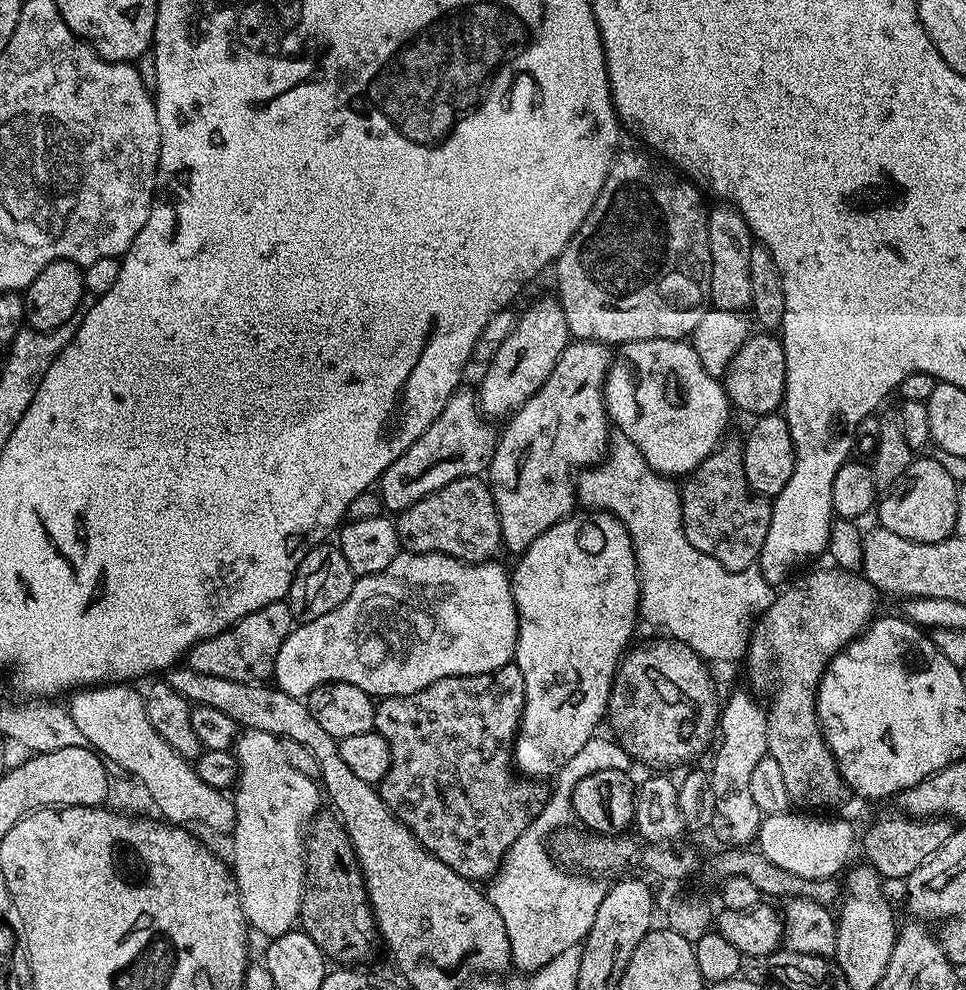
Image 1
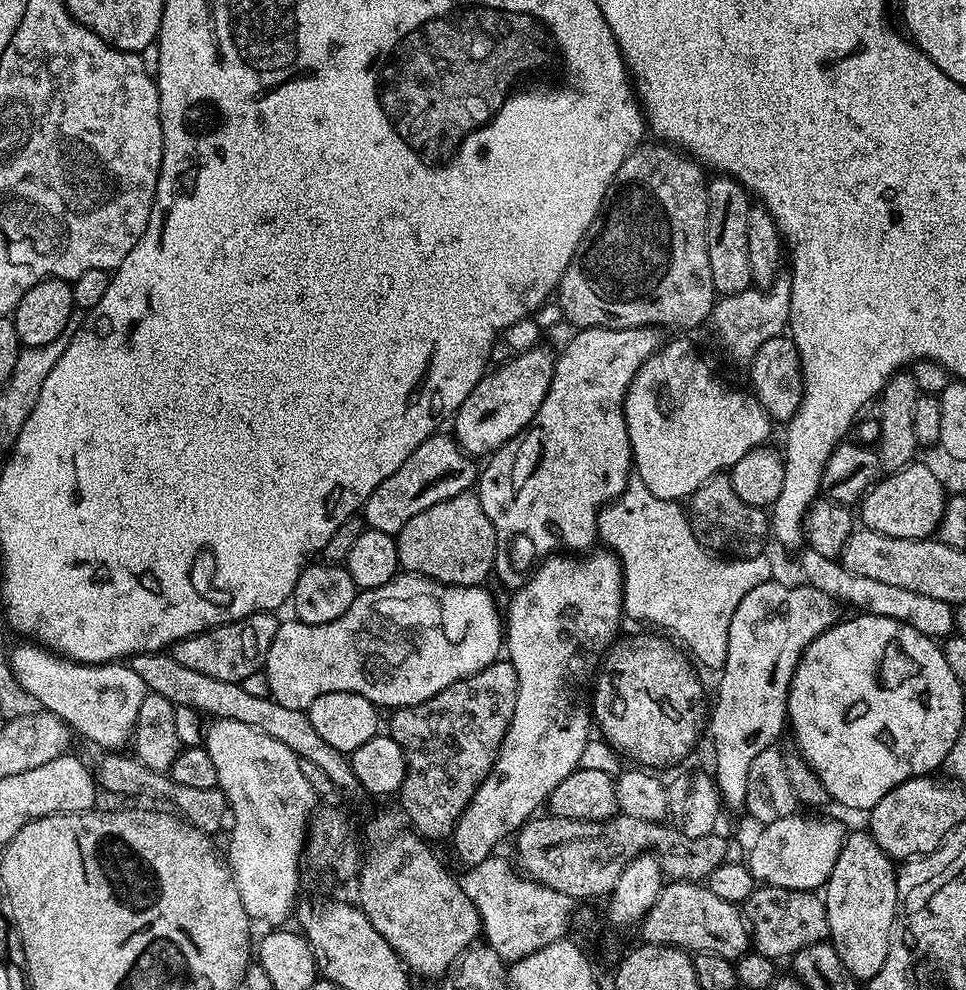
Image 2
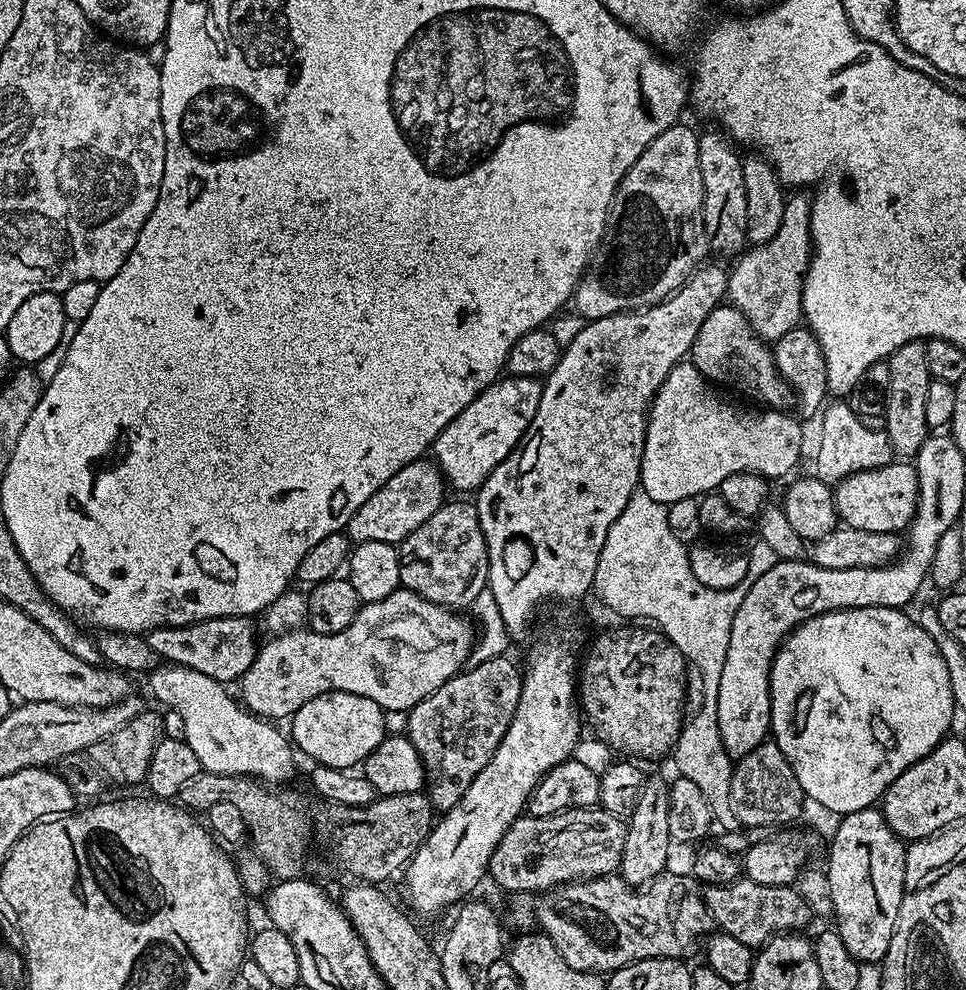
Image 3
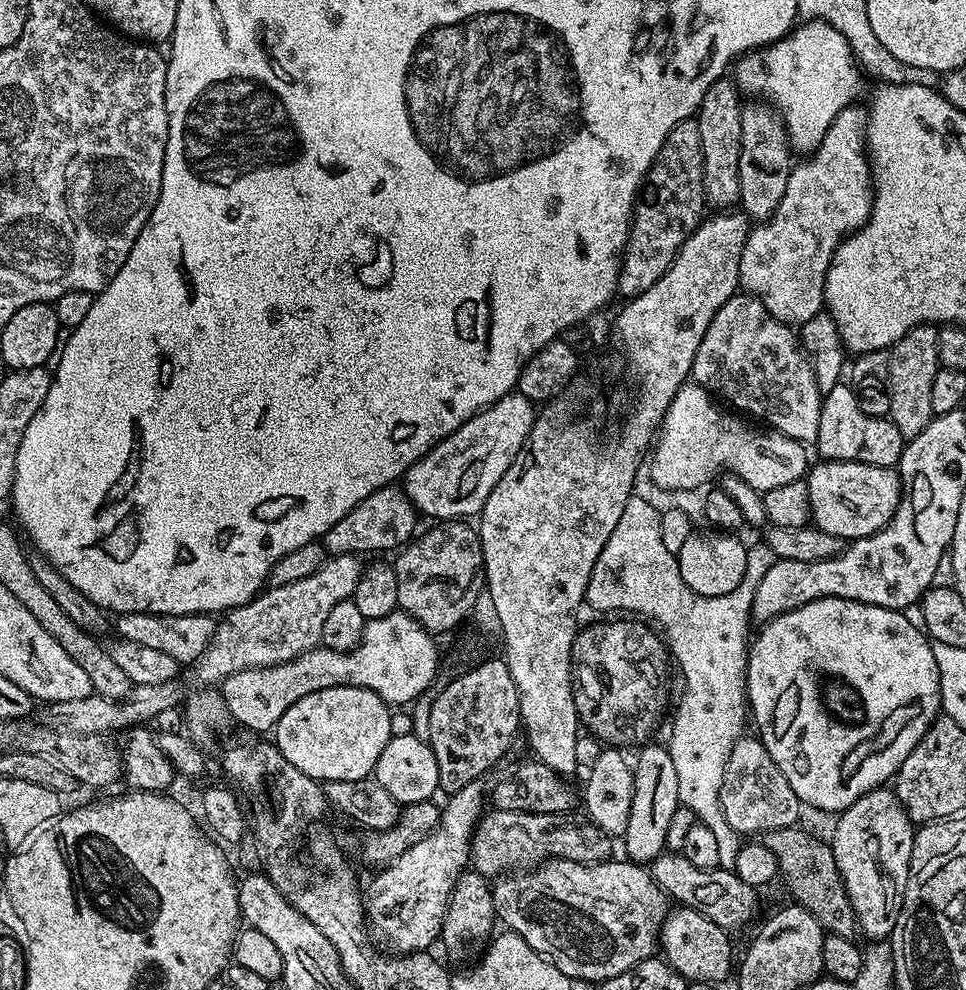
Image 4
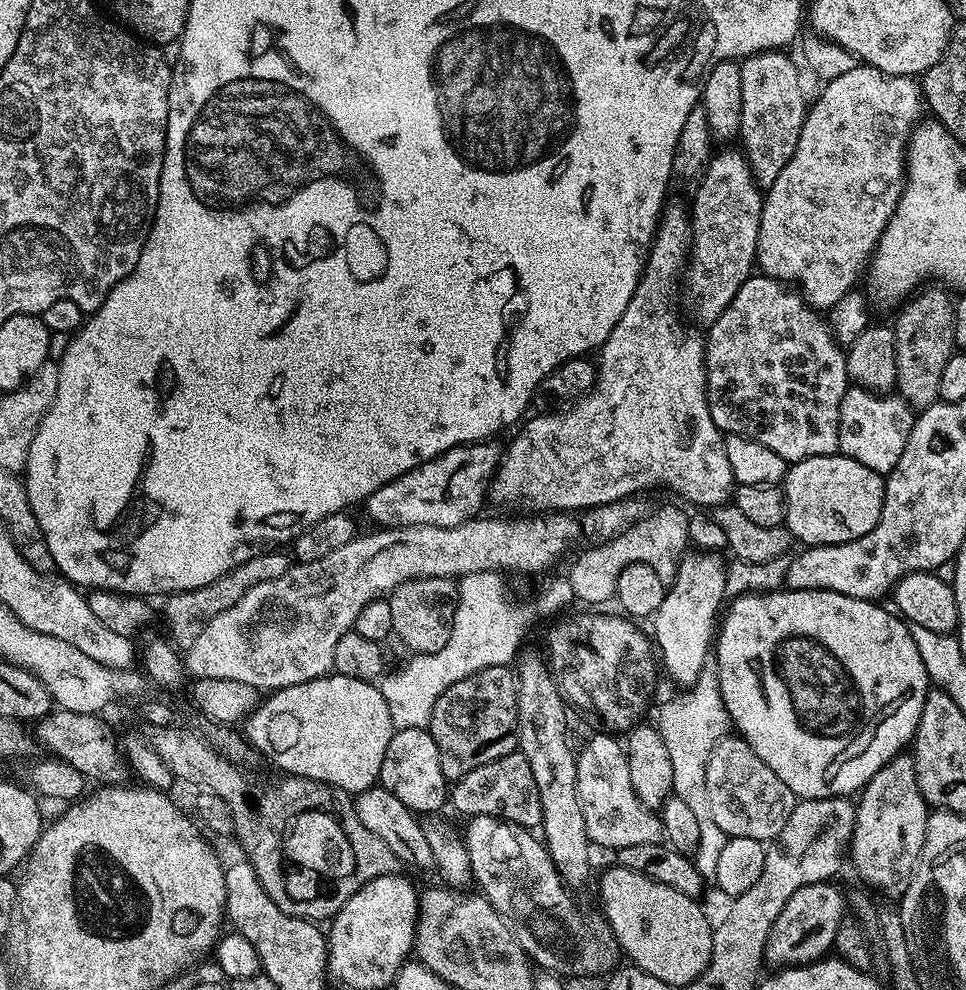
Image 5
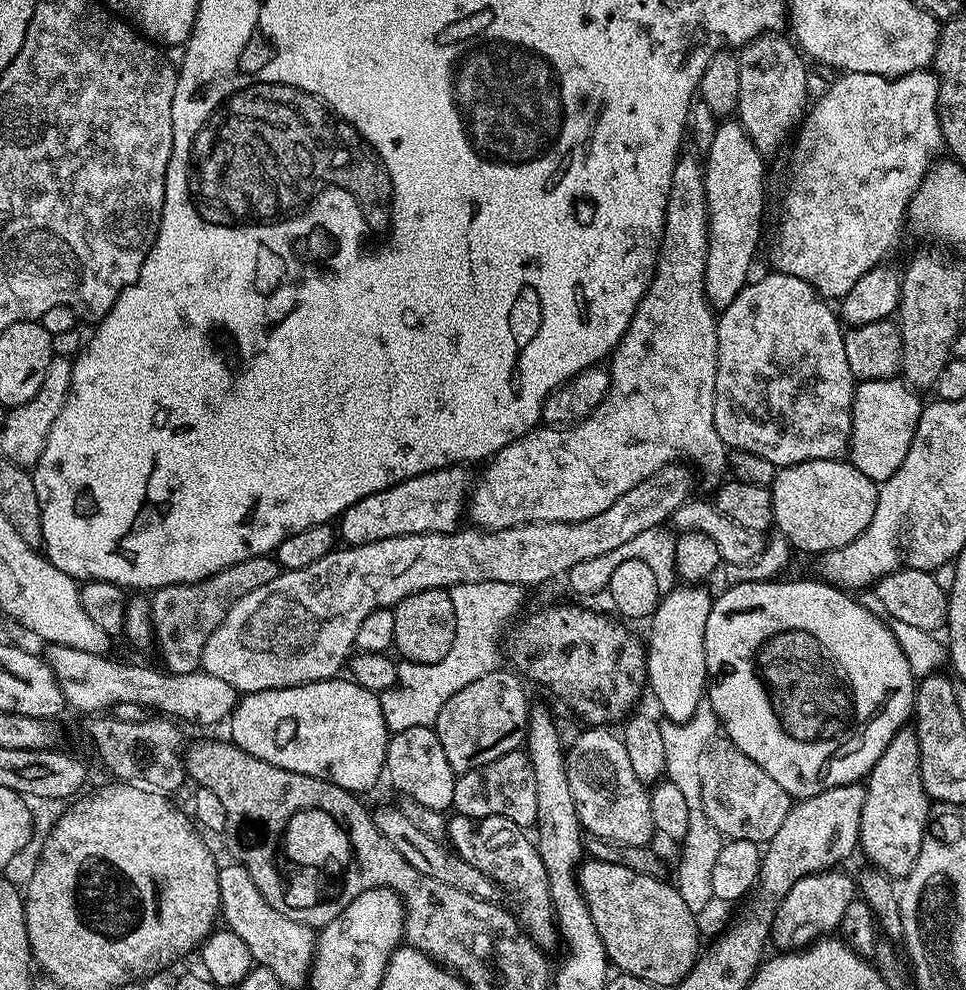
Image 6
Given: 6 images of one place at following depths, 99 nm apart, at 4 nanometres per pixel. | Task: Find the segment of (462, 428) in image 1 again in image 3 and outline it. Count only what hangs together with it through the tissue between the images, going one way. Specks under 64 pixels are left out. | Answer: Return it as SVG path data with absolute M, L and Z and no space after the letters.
M421 458L402 466L390 482L386 482L350 518L346 529L346 535L353 545L362 542L390 542L394 545L401 544L407 536L414 534L434 510L445 503L444 488L446 481L440 469L436 467L431 459Z

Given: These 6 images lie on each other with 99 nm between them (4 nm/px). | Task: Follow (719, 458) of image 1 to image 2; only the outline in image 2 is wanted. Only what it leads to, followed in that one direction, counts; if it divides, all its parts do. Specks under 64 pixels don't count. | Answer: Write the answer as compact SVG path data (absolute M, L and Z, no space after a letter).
M731 475L711 476L697 492L693 492L687 505L688 521L692 533L703 548L716 554L727 554L732 558L747 558L761 555L764 543L770 540L770 516L763 508L755 508L734 492Z

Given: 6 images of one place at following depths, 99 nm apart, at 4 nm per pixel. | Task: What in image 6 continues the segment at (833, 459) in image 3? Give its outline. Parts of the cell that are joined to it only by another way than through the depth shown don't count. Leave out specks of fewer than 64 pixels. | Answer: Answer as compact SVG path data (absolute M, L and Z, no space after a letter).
M903 379L862 380L857 383L852 403L852 433L848 443L847 459L866 478L883 482L889 480L902 466L910 442L914 442L914 430L918 430L918 418L922 407L921 393Z

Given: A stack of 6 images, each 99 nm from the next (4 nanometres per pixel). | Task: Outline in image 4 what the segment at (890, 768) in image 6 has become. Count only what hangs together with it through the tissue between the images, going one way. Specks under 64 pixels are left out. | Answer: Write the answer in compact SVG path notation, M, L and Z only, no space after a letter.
M881 786L870 790L862 798L858 798L849 808L839 813L836 829L830 835L834 862L838 862L838 870L844 879L846 894L850 894L850 902L856 911L860 923L860 931L869 941L887 941L898 922L898 914L902 910L904 891L908 885L908 871L912 865L912 847L914 846L914 825L906 810L900 804L891 787Z

